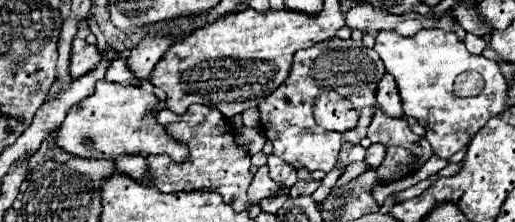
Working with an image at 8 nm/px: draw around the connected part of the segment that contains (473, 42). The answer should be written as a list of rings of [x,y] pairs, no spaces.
[[[466,34],[466,40],[464,40],[466,48],[472,52],[472,54],[482,54],[482,50],[486,48],[486,42],[484,38],[480,36],[474,36],[474,34]]]

